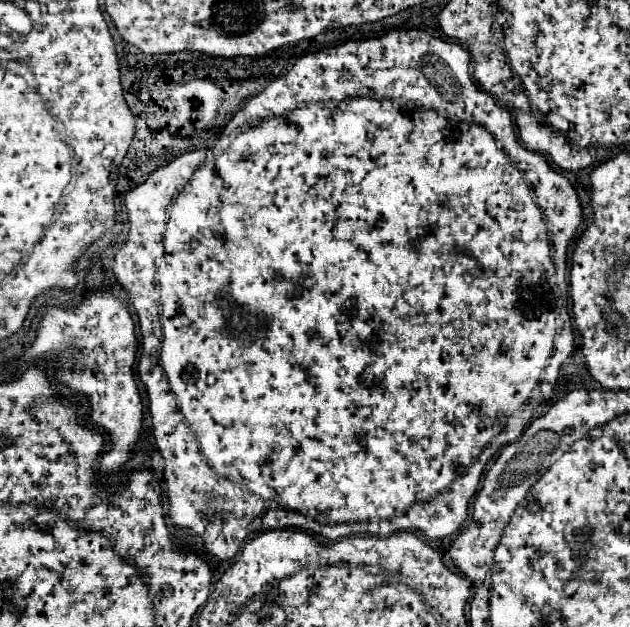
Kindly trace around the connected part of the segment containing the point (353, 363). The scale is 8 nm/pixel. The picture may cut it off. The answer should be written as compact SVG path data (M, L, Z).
M391 30L391 32L387 32L383 36L377 36L377 38L351 40L351 42L345 42L345 44L329 46L321 48L317 52L303 54L303 56L299 56L299 60L295 62L295 66L285 76L272 79L272 82L270 82L264 91L250 98L246 105L228 123L238 123L238 126L246 126L260 119L267 119L265 122L261 122L257 126L251 126L245 132L241 132L229 144L229 150L225 150L217 158L211 160L211 153L205 153L205 157L203 157L203 150L185 152L179 158L171 160L169 164L157 168L143 184L135 186L133 190L129 190L125 194L125 206L130 230L127 240L123 242L123 246L119 248L119 252L115 256L113 272L115 272L117 282L129 292L129 298L131 298L131 302L135 306L137 316L139 316L139 328L141 328L141 360L137 364L137 372L139 372L139 378L143 380L145 388L147 388L149 412L151 412L151 420L153 420L153 434L155 434L157 450L159 450L159 454L165 460L165 486L167 486L167 500L169 500L167 524L172 529L178 529L178 531L174 531L175 536L181 536L179 532L189 530L191 534L195 534L195 536L199 536L203 540L205 552L211 554L211 556L215 556L215 558L219 558L219 560L231 560L241 550L245 538L249 538L251 532L253 534L261 534L265 530L277 530L277 528L301 528L305 532L321 534L321 536L325 536L329 540L337 540L337 538L343 538L343 536L360 533L387 536L387 534L391 535L393 532L409 530L409 528L421 530L429 538L445 538L445 536L457 532L463 526L463 522L467 520L467 516L469 516L469 502L475 496L475 494L471 494L471 490L467 490L467 486L471 486L471 466L475 466L475 478L481 478L481 474L483 474L487 463L491 462L497 456L497 452L501 448L505 448L507 444L515 442L523 434L523 431L531 420L535 416L539 416L549 406L549 400L551 400L556 388L561 366L569 358L569 354L575 350L575 334L573 334L573 324L571 324L571 316L569 316L569 290L567 290L567 280L565 280L565 274L567 274L565 254L567 254L567 248L569 248L571 240L577 234L577 228L583 224L583 208L581 208L579 196L577 196L575 188L569 184L569 180L563 174L555 172L541 154L526 150L519 142L518 137L515 138L509 110L507 108L499 108L497 102L471 80L469 66L471 66L471 56L469 56L469 52L465 48L461 48L455 42L447 42L447 40L435 38L435 36L427 34L425 30Z

